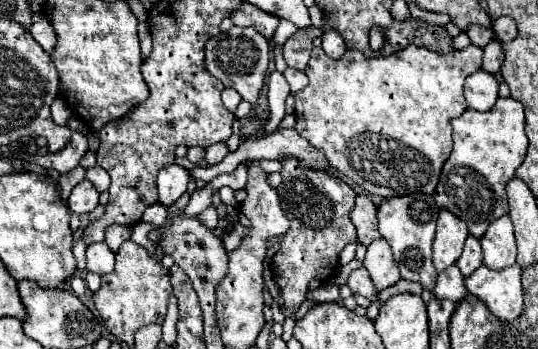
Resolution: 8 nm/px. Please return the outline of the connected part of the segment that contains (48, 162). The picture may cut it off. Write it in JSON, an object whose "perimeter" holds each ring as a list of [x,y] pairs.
{"perimeter":[[[72,132],[70,142],[58,150],[58,152],[48,152],[48,154],[36,154],[36,156],[22,156],[22,160],[32,160],[36,164],[40,164],[42,168],[54,168],[56,172],[64,174],[70,172],[74,166],[78,166],[80,158],[86,154],[88,150],[88,140],[84,134],[80,132]]]}

